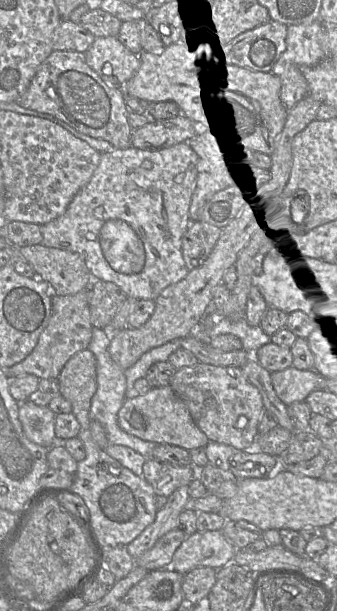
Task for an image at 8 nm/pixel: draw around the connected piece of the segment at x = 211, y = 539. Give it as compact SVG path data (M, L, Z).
M222 529L196 531L177 548L171 568L182 575L198 567L218 570L230 564L236 553L237 549L225 538Z

